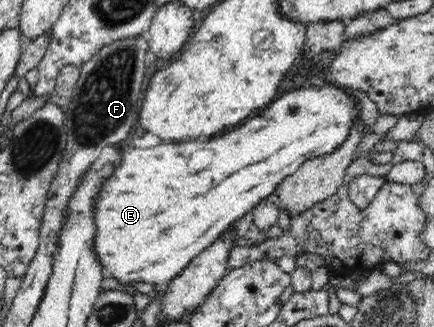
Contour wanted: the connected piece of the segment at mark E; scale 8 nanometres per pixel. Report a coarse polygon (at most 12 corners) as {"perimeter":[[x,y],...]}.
{"perimeter":[[312,83],[209,139],[127,148],[92,247],[165,287],[360,104]]}

